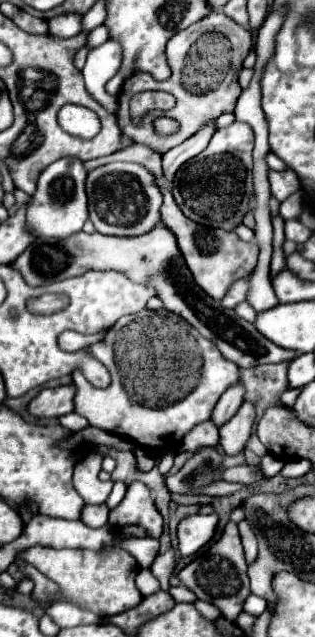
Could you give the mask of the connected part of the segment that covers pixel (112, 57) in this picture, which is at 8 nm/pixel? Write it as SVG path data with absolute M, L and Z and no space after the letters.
M107 41L97 49L91 49L87 55L87 63L83 67L85 77L85 89L95 97L109 113L115 113L119 109L117 97L111 97L105 91L105 83L119 71L121 67L121 47L117 41Z

